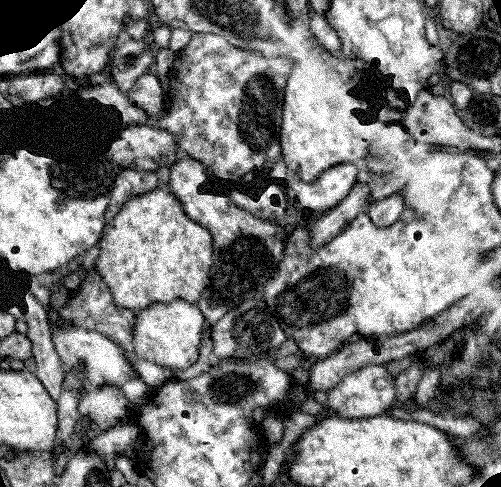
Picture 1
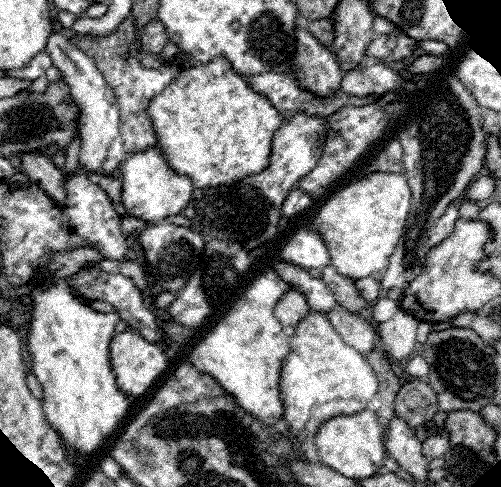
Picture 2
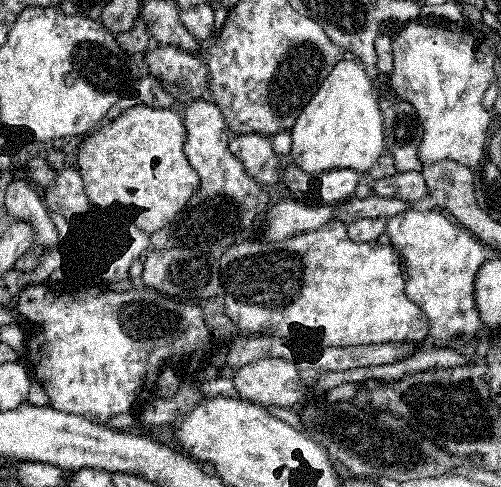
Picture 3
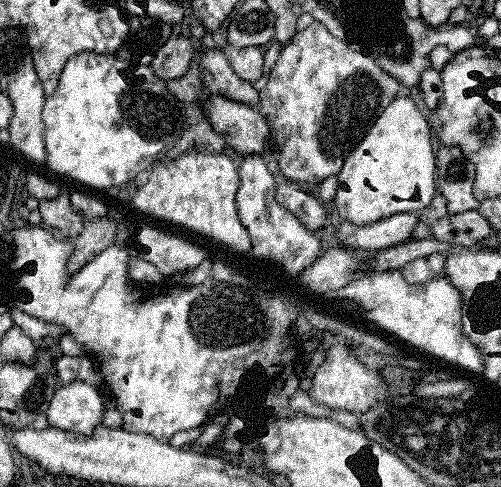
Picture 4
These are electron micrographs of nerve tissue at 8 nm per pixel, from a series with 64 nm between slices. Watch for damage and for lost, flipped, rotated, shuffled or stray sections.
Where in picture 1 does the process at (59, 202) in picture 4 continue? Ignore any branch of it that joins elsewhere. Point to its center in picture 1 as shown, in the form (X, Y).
(16, 345)

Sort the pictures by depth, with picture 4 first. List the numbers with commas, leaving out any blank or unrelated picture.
4, 3, 1, 2

